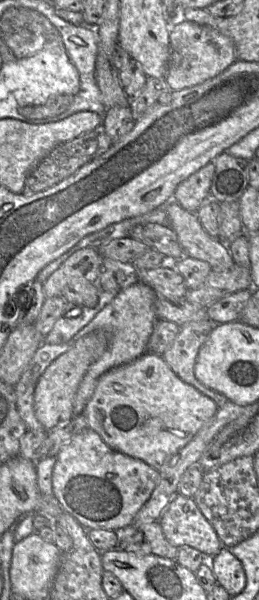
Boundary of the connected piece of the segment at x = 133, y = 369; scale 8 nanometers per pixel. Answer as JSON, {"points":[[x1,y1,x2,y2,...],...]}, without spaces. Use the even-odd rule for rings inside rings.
{"points":[[147,351,134,361,104,373,99,378,83,414,87,418,88,427,97,432,107,445,160,470,170,457,194,438,216,414,218,408,213,399,183,381,171,369,162,355]]}

